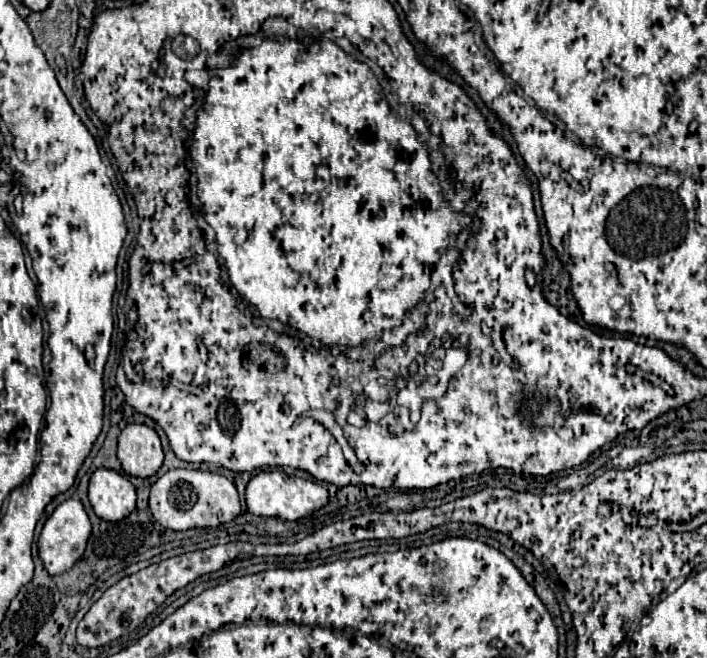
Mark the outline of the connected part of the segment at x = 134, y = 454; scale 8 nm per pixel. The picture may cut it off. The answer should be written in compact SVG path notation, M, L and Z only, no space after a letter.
M130 424L118 436L118 460L128 476L150 478L162 466L164 452L154 428Z

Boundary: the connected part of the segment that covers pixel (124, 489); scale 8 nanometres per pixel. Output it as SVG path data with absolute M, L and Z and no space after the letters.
M98 468L90 476L88 500L98 518L118 522L136 508L136 490L126 476L108 468Z

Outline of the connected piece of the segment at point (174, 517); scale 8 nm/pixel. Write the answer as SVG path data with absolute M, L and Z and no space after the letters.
M170 470L150 490L150 510L156 522L168 530L212 528L234 520L240 514L240 498L236 486L222 474L202 470Z

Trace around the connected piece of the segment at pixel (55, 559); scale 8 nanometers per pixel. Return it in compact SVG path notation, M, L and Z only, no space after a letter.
M68 498L48 516L38 538L38 556L44 562L44 568L48 570L50 576L64 574L74 566L74 562L84 554L86 542L90 538L90 530L92 530L90 518L78 498Z

